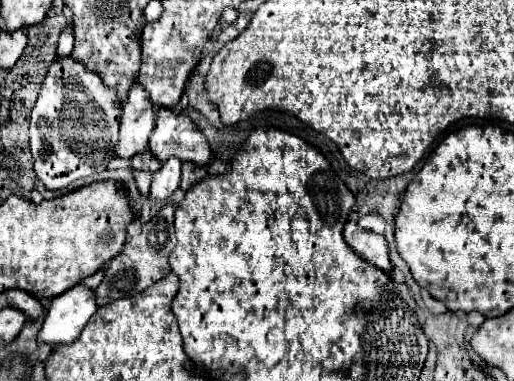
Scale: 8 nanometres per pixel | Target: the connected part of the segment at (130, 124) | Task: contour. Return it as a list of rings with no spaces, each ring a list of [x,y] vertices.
[[[133,81],[127,101],[123,105],[121,115],[121,131],[119,131],[119,143],[115,147],[115,153],[119,157],[133,157],[147,149],[149,135],[155,127],[155,113],[153,103],[149,103],[149,93],[141,83]]]

